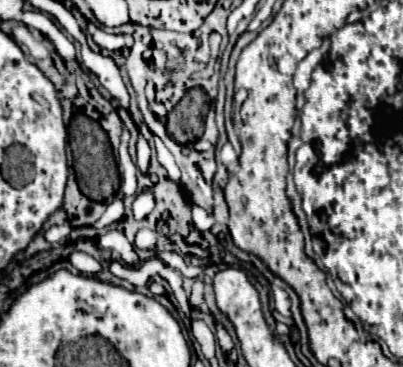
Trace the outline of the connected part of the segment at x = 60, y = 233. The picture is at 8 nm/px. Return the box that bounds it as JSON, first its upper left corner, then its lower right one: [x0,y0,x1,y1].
[42,225,73,243]

